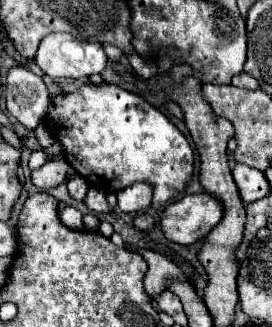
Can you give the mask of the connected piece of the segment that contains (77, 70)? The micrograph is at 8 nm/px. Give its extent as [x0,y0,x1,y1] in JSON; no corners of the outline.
[34,32,108,78]

